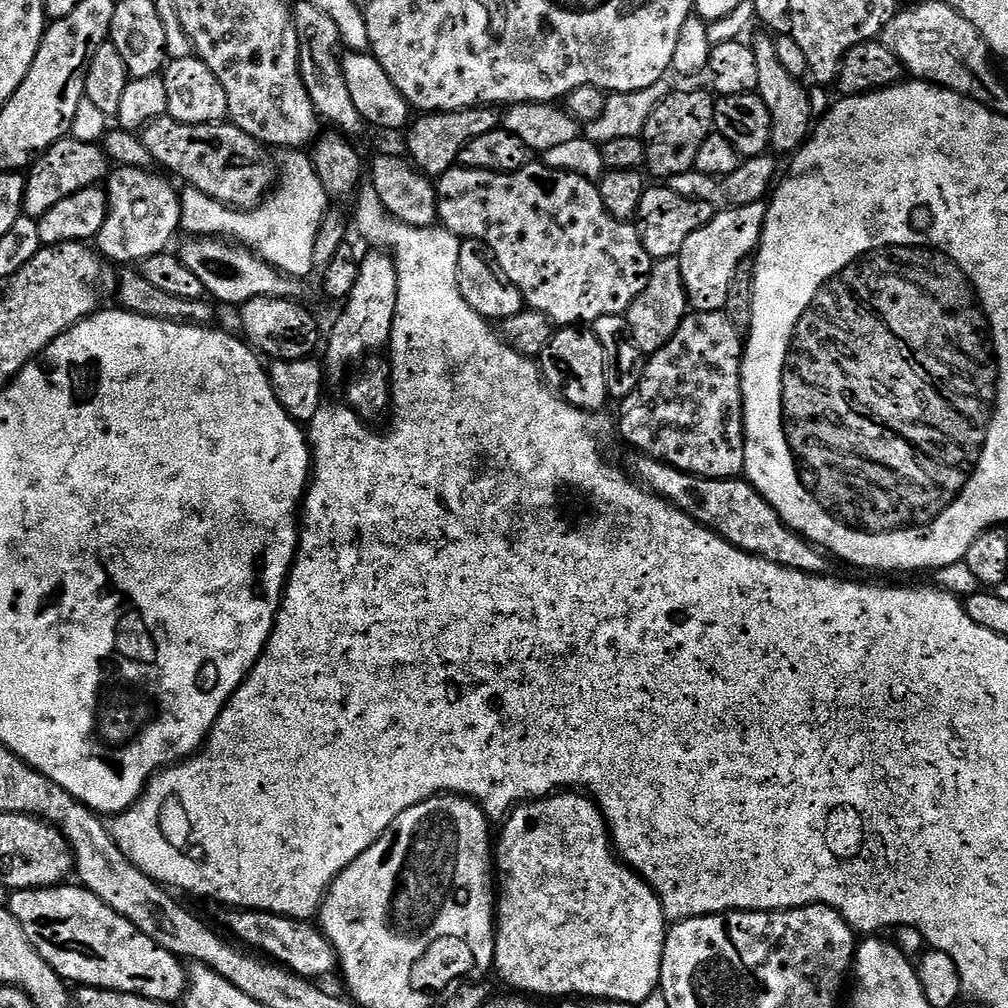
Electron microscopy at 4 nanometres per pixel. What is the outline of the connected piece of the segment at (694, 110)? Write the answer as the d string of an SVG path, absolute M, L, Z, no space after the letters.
M673 90L650 114L642 133L644 163L649 173L652 171L656 176L671 178L693 171L698 150L702 142L706 142L706 138L712 135L712 123L718 120L718 104L715 99L712 101L713 93L709 92Z

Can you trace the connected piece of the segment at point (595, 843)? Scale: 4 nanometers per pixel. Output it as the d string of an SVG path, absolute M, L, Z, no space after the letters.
M564 790L559 794L527 801L512 809L503 821L500 840L494 844L494 868L498 873L498 903L496 905L496 963L495 971L512 988L520 992L533 992L536 996L564 996L563 998L591 998L606 1001L609 998L640 1006L657 991L660 983L660 967L664 953L666 917L660 897L651 884L638 872L633 872L614 851L608 821L600 813L600 806L587 794L576 790Z

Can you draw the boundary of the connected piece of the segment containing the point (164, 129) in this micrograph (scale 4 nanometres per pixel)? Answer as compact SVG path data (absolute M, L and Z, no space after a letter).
M165 114L151 121L141 135L140 143L151 152L155 163L166 166L191 187L229 206L247 210L270 186L274 172L266 163L263 145L231 122L188 124Z

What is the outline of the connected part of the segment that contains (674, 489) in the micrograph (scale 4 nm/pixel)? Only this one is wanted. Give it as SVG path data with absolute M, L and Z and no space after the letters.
M644 458L641 461L639 479L655 495L663 496L668 503L711 528L729 544L799 572L824 574L829 571L829 557L794 529L786 527L770 502L766 502L766 498L762 498L762 494L756 492L756 487L747 479L705 480L702 476L690 476L658 460Z

